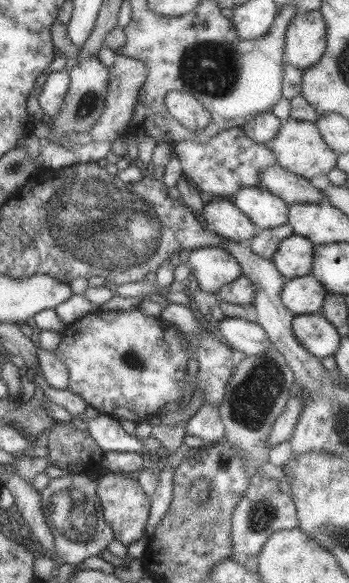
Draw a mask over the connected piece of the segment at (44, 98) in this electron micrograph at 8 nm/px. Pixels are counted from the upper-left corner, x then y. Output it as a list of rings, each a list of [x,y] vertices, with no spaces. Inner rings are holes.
[[[65,69],[60,71],[47,70],[47,80],[41,85],[41,93],[37,96],[37,103],[42,111],[50,118],[59,109],[63,96],[69,88],[69,76]]]

